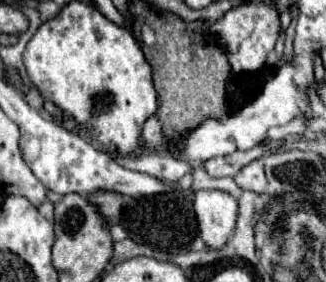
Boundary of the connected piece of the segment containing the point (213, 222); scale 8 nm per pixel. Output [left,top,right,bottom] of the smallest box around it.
[195,191,237,249]

